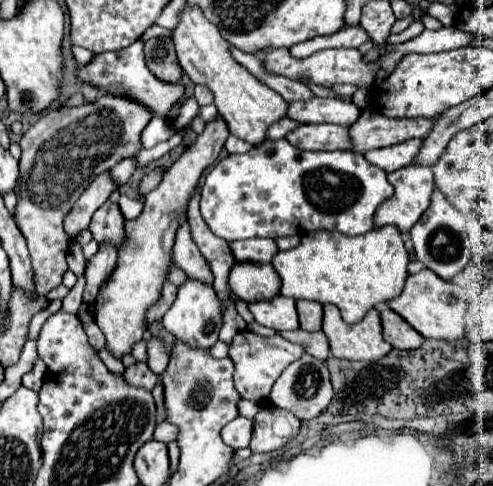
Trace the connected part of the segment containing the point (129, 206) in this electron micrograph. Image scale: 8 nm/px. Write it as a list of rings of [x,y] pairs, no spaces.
[[[126,195],[120,197],[118,205],[120,205],[120,209],[122,209],[122,215],[124,215],[128,221],[136,219],[136,217],[142,213],[142,209],[144,209],[144,205],[142,205],[140,199],[132,199],[132,197],[126,197]]]

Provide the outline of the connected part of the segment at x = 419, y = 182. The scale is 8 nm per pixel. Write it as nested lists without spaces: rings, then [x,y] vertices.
[[[410,165],[388,173],[388,181],[394,187],[394,195],[380,203],[374,215],[376,223],[378,227],[396,225],[406,233],[430,205],[434,191],[432,171],[426,165]]]

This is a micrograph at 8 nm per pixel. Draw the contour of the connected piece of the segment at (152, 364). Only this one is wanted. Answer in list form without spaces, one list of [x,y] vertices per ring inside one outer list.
[[[160,321],[152,323],[152,325],[150,325],[150,331],[158,331],[158,335],[162,335],[162,343],[158,343],[158,339],[152,339],[152,341],[148,343],[148,355],[150,355],[148,367],[150,367],[152,373],[156,373],[158,377],[162,377],[162,373],[164,373],[166,367],[168,367],[166,347],[170,347],[170,345],[174,343],[174,339],[170,339],[170,335],[162,329]]]

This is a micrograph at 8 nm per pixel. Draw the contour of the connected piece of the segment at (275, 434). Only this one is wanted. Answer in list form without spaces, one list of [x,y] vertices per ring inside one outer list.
[[[262,407],[254,417],[252,453],[270,453],[288,445],[300,433],[300,421],[278,407]]]

